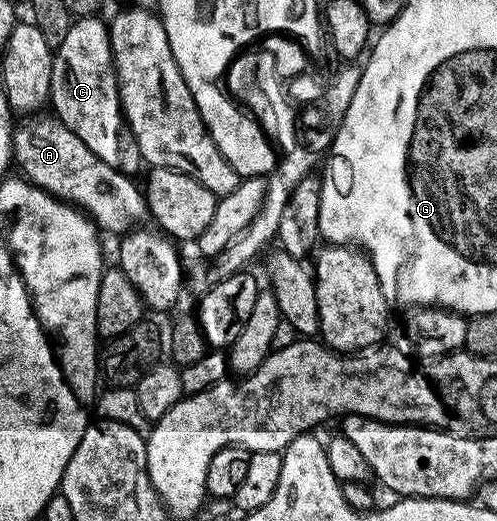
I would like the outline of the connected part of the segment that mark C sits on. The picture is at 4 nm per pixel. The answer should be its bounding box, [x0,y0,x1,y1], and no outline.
[50,17,144,176]

